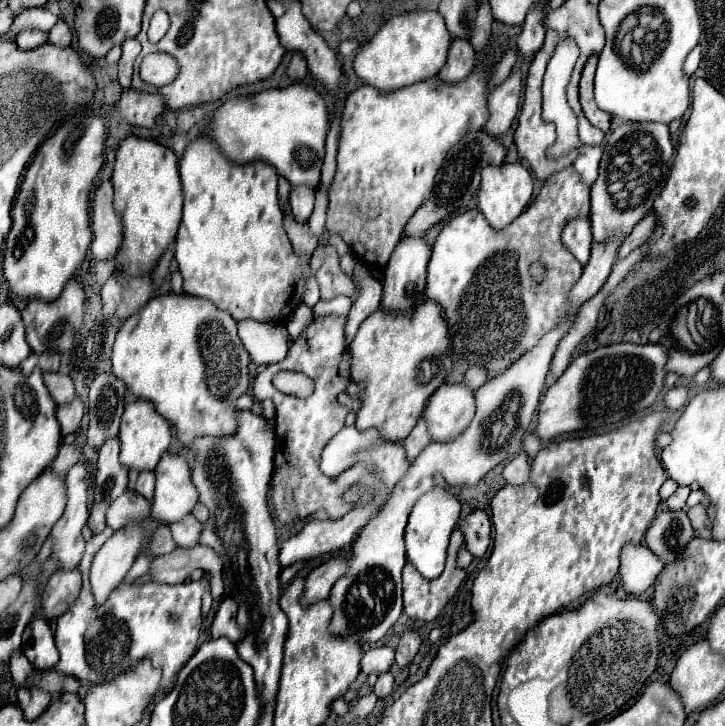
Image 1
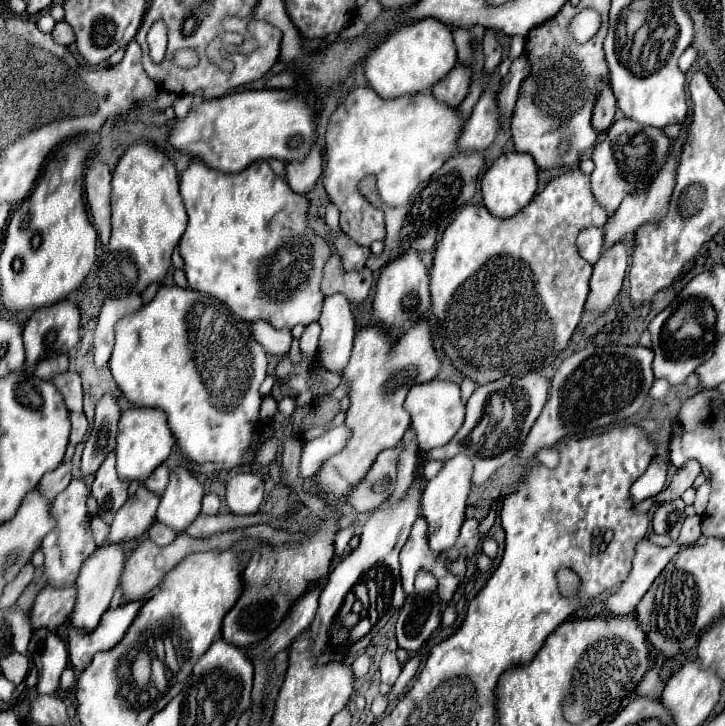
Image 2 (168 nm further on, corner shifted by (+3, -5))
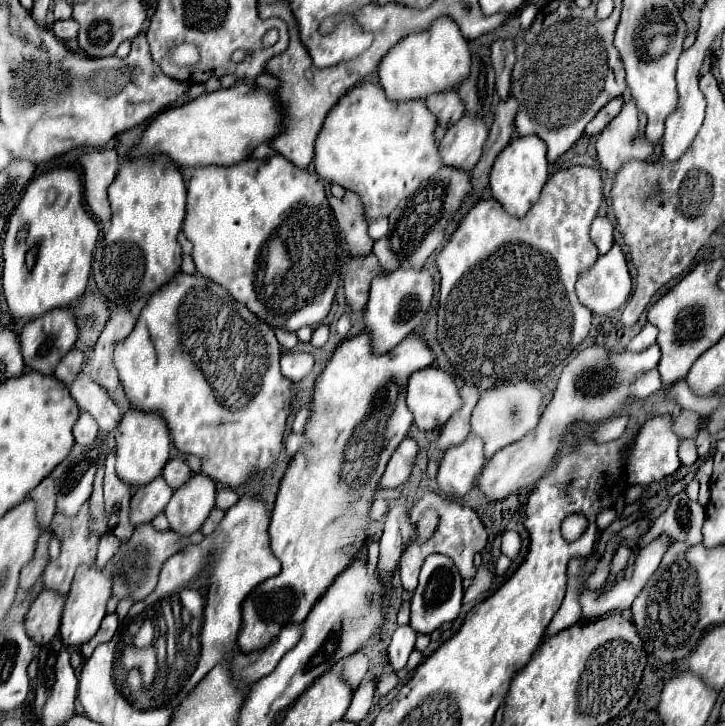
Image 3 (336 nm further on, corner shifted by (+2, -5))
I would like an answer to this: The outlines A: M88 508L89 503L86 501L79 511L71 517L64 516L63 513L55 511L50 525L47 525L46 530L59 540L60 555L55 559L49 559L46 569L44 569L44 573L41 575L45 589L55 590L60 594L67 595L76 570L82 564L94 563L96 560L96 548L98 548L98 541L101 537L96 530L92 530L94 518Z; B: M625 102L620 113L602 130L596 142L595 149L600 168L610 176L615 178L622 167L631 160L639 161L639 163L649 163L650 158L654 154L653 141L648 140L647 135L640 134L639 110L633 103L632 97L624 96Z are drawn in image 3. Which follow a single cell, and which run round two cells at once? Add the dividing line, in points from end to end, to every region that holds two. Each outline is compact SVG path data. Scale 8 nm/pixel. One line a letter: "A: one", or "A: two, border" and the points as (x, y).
A: one
B: one

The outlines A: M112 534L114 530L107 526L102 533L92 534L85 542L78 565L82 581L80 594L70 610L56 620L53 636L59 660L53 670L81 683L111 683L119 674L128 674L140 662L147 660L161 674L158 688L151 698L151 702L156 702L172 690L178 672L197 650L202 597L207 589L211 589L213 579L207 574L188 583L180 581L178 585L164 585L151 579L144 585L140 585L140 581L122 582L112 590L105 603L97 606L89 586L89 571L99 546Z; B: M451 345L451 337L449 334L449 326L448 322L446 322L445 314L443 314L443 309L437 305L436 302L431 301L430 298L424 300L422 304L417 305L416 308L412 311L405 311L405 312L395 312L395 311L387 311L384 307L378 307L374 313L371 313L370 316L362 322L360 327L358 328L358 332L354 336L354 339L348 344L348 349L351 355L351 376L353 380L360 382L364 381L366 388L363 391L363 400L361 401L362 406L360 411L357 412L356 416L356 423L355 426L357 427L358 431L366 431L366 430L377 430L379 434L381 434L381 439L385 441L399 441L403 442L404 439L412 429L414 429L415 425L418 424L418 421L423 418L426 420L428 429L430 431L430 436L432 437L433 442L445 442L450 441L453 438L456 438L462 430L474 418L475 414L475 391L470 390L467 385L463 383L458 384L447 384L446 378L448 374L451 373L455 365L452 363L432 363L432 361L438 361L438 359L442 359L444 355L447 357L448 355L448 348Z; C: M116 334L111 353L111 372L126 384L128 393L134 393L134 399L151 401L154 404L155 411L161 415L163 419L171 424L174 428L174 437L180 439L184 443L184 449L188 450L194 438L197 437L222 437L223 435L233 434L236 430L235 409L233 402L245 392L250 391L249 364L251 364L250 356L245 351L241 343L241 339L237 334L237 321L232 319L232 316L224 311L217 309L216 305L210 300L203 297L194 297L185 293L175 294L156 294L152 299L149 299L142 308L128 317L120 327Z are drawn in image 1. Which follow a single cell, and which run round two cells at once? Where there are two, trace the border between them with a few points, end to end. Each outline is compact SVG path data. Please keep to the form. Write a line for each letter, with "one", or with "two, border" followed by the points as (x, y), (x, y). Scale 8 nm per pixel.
A: one
B: two, border (445, 382), (431, 395), (423, 410), (423, 417)
C: one

